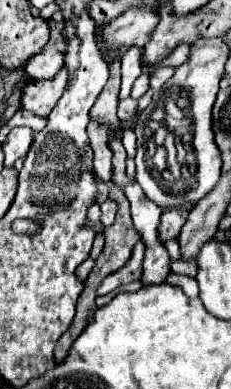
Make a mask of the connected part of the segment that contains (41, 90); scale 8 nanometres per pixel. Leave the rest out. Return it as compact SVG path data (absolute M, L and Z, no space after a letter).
M64 68L52 80L30 80L20 100L22 108L46 118L50 110L56 106L56 100L62 96L66 82L68 82L68 74Z

